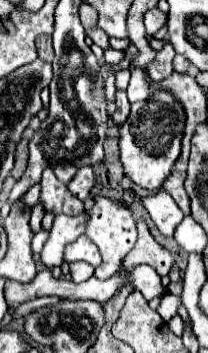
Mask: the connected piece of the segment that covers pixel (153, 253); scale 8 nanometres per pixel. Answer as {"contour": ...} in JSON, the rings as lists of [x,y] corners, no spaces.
{"contour":[[[140,219],[138,221],[138,241],[136,241],[134,249],[128,253],[128,259],[124,259],[124,267],[122,269],[130,269],[132,265],[142,265],[142,263],[150,263],[162,277],[168,275],[174,259],[172,259],[170,251],[166,251],[150,235],[148,225]]]}

